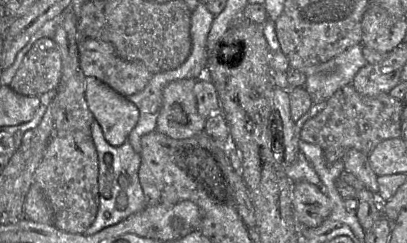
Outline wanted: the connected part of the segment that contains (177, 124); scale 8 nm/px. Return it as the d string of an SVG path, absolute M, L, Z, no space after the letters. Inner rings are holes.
M176 80L163 89L157 131L173 139L185 139L204 130L206 118L198 113L194 94L197 81Z

